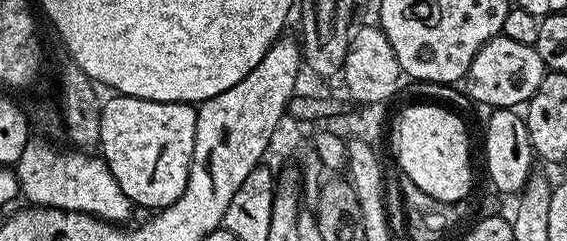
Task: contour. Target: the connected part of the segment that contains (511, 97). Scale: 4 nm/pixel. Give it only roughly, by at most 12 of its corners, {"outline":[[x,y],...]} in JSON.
{"outline":[[491,38],[466,83],[488,108],[520,108],[545,73],[535,46]]}

